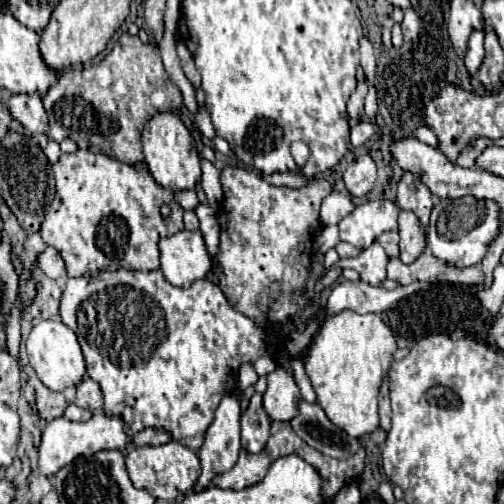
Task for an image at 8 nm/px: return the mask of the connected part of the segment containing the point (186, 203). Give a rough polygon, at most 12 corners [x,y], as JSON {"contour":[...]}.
{"contour":[[196,190],[176,192],[176,202],[184,210],[200,204]]}

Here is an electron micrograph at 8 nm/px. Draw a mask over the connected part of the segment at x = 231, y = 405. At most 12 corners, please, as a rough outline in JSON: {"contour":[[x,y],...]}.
{"contour":[[220,400],[198,450],[204,490],[240,452],[240,402]]}

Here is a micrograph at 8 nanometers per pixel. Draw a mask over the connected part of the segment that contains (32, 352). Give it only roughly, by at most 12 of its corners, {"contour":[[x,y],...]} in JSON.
{"contour":[[60,318],[34,326],[30,366],[54,392],[86,372],[76,334]]}

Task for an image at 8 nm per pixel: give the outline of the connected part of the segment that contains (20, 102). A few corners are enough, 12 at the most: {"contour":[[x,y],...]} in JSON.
{"contour":[[12,94],[6,108],[32,134],[46,132],[38,94]]}

